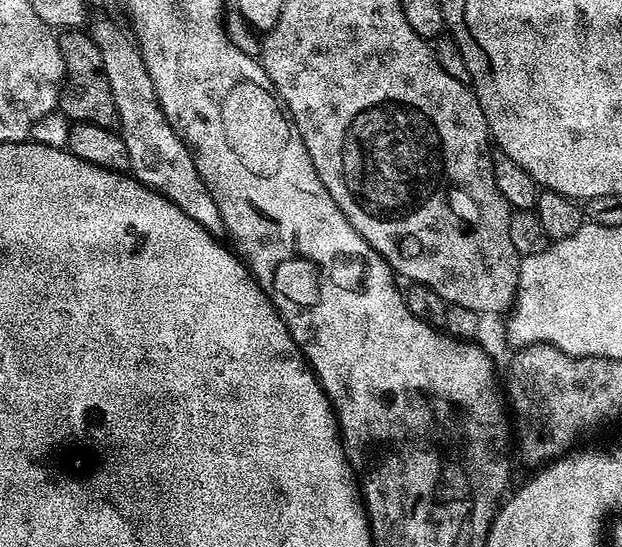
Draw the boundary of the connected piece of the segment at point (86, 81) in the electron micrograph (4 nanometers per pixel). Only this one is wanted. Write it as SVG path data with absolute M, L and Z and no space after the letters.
M84 30L61 31L58 39L64 63L59 111L63 112L69 121L78 124L115 129L118 125L118 110L114 106L114 94L110 94L110 82L106 82L106 70L102 70L102 54L98 54L98 46Z

